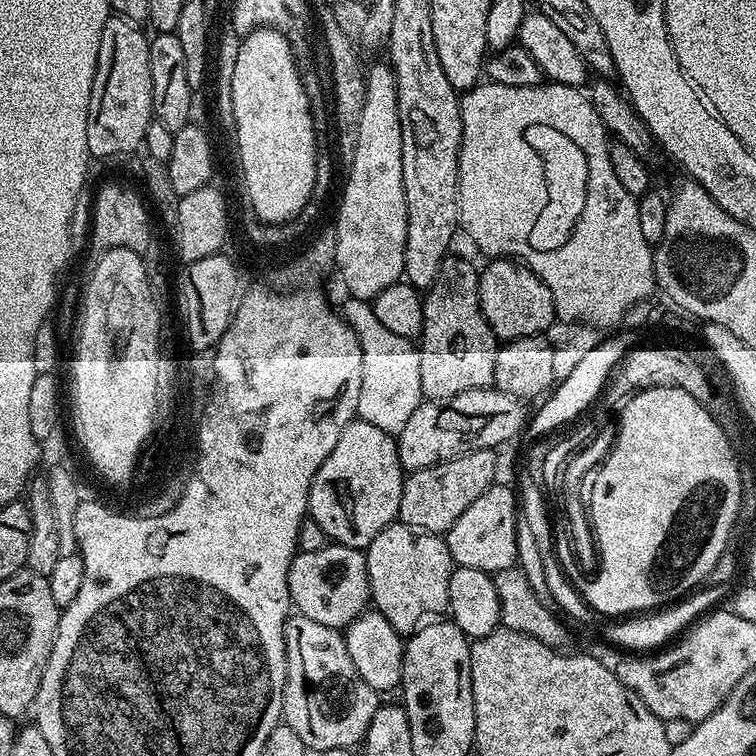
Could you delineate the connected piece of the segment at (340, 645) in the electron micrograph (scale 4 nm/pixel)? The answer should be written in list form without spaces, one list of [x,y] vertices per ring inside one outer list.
[[[292,614],[284,623],[284,645],[288,669],[282,694],[283,723],[288,724],[290,730],[298,734],[298,738],[302,738],[305,749],[308,750],[317,748],[320,752],[332,752],[335,748],[359,745],[368,732],[374,714],[380,709],[382,700],[355,669],[347,649],[345,633],[338,628],[322,626],[322,622],[314,622],[314,618]]]

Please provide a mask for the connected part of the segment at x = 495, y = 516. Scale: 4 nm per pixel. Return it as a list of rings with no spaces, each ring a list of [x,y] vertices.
[[[493,482],[489,488],[482,490],[482,494],[466,506],[466,511],[458,514],[458,522],[448,528],[444,541],[455,567],[482,570],[489,574],[517,567],[522,552],[522,542],[516,537],[518,496],[500,483]]]

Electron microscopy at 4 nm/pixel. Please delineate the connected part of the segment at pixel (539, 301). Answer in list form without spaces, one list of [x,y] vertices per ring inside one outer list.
[[[492,258],[487,263],[480,272],[480,305],[497,341],[507,342],[547,333],[557,314],[554,298],[539,276],[512,258]]]

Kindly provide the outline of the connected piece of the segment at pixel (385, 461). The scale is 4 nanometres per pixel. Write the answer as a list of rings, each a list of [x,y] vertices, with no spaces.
[[[359,418],[351,420],[342,430],[342,438],[338,438],[338,446],[330,450],[330,458],[322,462],[318,474],[314,474],[314,482],[308,495],[307,515],[328,535],[329,541],[345,544],[351,548],[367,549],[378,534],[386,526],[397,523],[404,489],[404,467],[398,458],[396,436],[386,430],[378,430],[378,426],[370,426],[370,422]]]

